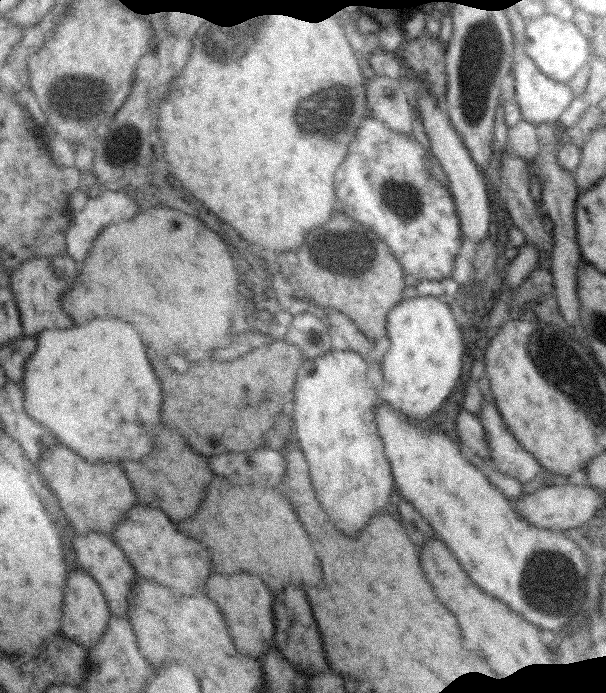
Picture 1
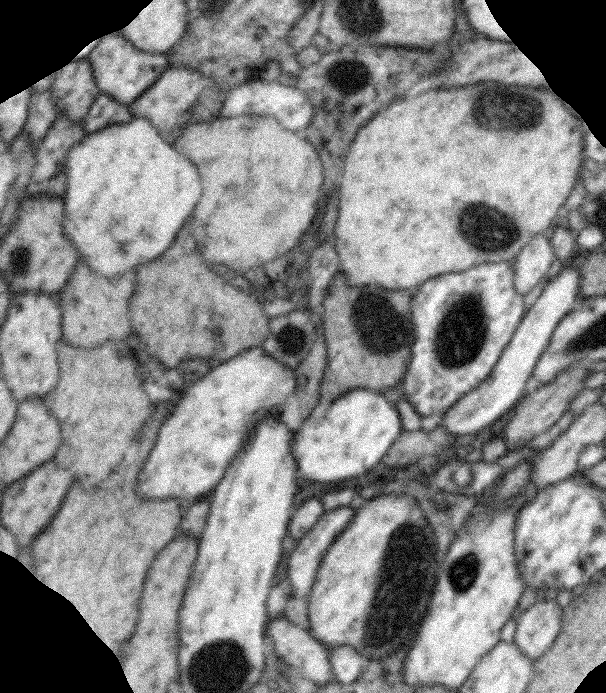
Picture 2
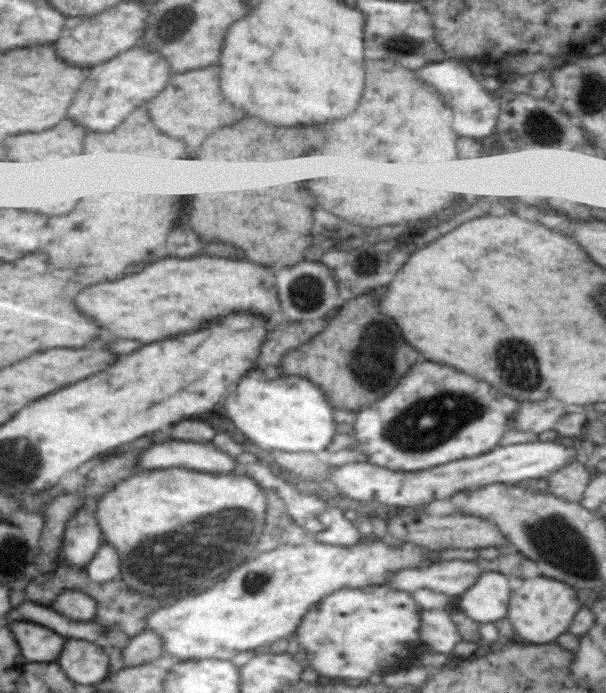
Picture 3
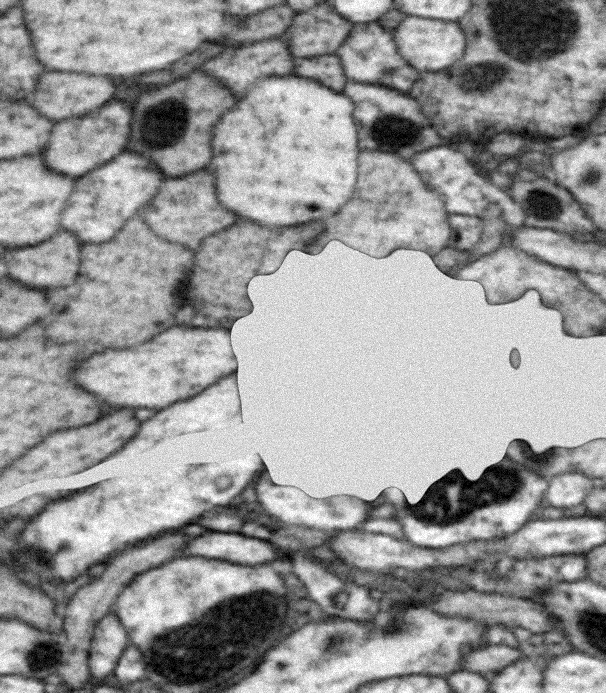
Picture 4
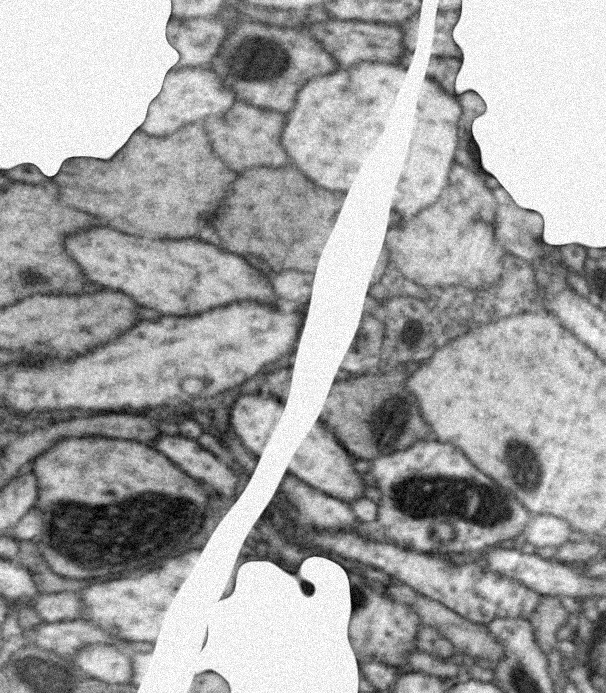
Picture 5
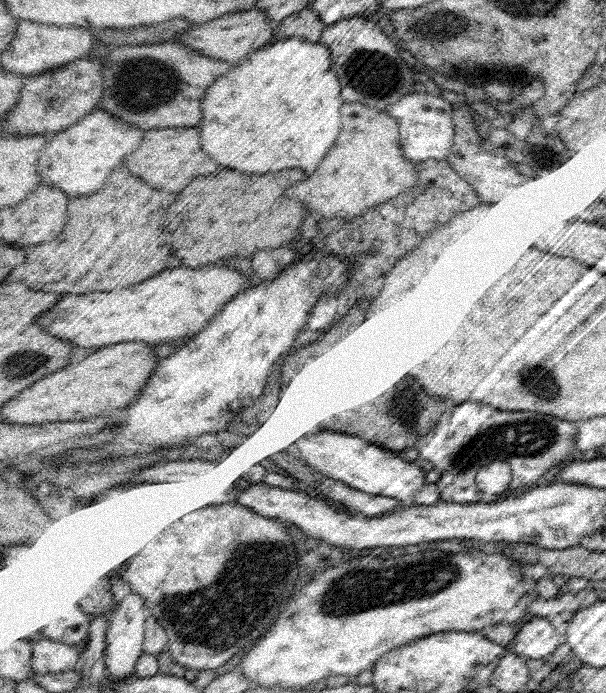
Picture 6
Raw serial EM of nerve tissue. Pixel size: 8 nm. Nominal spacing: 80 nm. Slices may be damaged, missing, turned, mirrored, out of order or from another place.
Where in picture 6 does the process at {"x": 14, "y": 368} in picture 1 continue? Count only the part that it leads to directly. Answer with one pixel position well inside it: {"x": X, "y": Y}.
{"x": 306, "y": 24}

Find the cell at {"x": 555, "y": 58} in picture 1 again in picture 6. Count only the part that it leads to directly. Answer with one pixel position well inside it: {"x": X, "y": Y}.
{"x": 603, "y": 635}

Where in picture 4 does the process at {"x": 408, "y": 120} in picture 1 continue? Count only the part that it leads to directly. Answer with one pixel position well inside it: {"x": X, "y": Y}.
{"x": 567, "y": 491}

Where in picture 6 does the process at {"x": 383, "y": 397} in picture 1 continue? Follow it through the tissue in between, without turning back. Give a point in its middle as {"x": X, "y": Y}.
{"x": 342, "y": 457}

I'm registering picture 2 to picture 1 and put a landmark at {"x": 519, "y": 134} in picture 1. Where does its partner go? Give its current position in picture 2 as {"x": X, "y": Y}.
{"x": 577, "y": 402}

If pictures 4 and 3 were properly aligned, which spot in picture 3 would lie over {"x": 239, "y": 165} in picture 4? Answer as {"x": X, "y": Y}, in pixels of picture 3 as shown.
{"x": 241, "y": 68}

